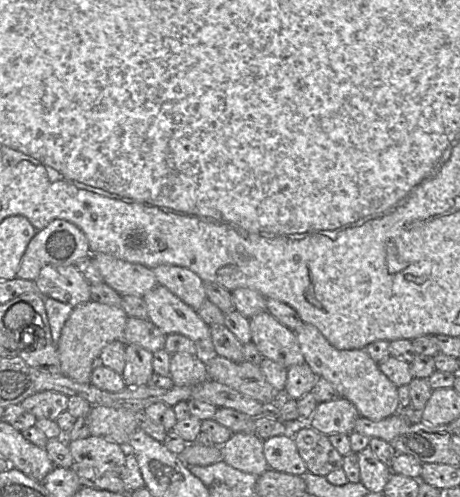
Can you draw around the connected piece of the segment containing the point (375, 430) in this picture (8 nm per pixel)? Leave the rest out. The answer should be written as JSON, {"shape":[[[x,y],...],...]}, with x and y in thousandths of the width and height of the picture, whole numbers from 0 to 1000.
{"shape":[[[861,831],[826,847],[780,839],[774,845],[770,867],[802,881],[826,881],[850,891],[863,877],[880,869],[893,853],[874,831]]]}

